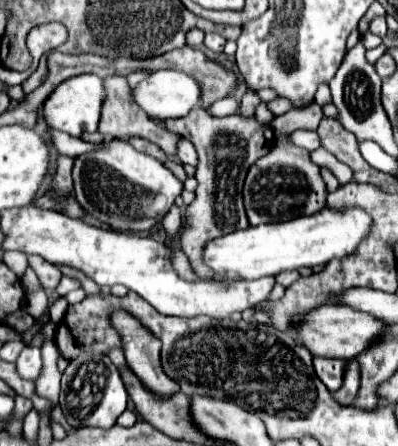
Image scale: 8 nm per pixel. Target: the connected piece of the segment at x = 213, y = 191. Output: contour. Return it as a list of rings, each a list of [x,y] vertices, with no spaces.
[[[203,108],[191,110],[183,118],[165,120],[165,126],[169,132],[175,132],[187,140],[193,142],[199,164],[197,164],[197,190],[195,200],[185,208],[183,212],[183,228],[179,234],[181,250],[189,258],[189,264],[199,280],[217,280],[217,282],[233,282],[231,278],[225,278],[207,266],[203,266],[201,252],[213,238],[231,234],[235,230],[245,230],[249,226],[245,208],[243,208],[243,180],[247,176],[247,170],[273,148],[275,134],[269,126],[259,124],[255,118],[241,118],[239,114],[231,114],[225,118],[213,118]]]

